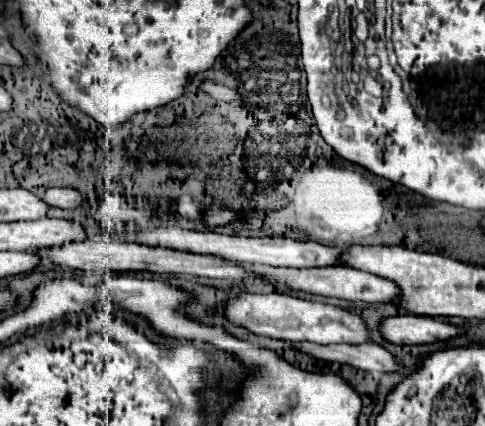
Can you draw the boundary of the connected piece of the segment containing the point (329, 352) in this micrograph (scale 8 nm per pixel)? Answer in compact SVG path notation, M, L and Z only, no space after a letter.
M300 343L296 345L300 351L314 355L316 359L324 359L330 363L342 363L342 365L352 365L362 371L370 373L392 373L400 369L400 363L396 357L386 351L382 345L376 343L364 343L364 345L306 345Z

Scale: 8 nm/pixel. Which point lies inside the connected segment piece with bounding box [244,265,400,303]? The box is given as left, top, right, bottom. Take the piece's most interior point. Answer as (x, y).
(341, 282)

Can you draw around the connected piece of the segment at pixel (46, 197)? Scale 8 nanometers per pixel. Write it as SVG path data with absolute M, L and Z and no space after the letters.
M46 189L40 199L48 203L48 207L60 207L60 209L72 209L80 205L80 193L74 189Z

